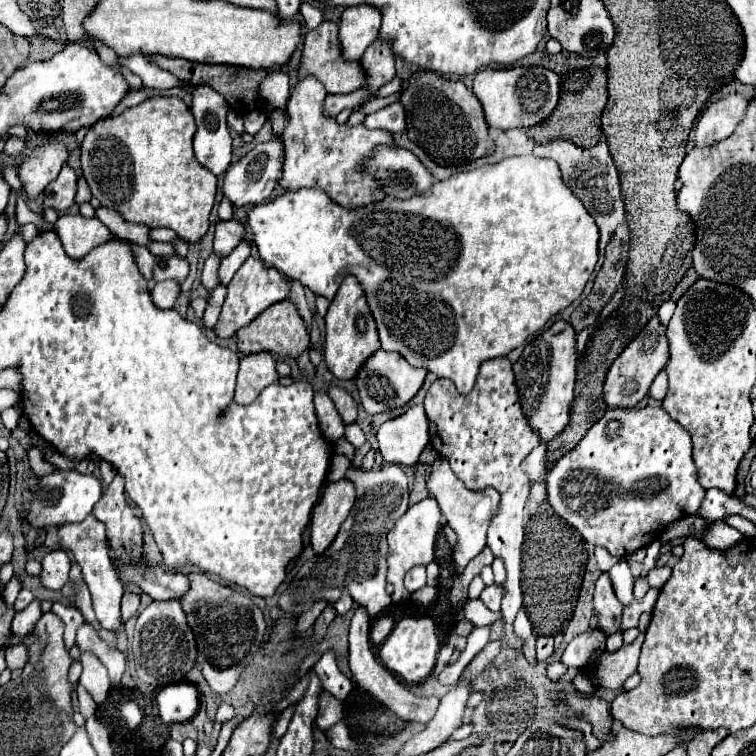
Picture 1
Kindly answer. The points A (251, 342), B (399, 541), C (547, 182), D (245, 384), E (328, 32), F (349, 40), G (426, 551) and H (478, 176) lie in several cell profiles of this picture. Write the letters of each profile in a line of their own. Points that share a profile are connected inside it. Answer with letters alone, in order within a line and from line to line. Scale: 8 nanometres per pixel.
A
B G
C H
D
E
F

